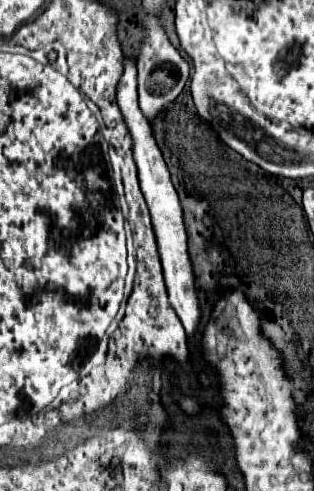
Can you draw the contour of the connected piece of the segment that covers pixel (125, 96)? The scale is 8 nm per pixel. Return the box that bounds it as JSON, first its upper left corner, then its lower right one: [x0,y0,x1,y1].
[117,59,201,337]

